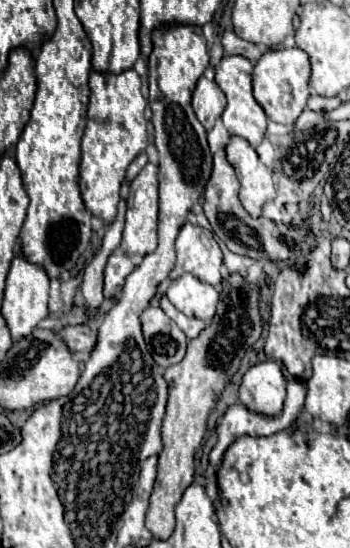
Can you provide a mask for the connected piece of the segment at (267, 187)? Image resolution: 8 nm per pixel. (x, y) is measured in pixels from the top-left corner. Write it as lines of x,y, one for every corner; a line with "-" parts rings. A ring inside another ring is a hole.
237,135
231,137
231,143
225,147
225,151
241,181
239,199
243,207
251,217
261,217
263,205
275,199
273,173
261,163
257,151

